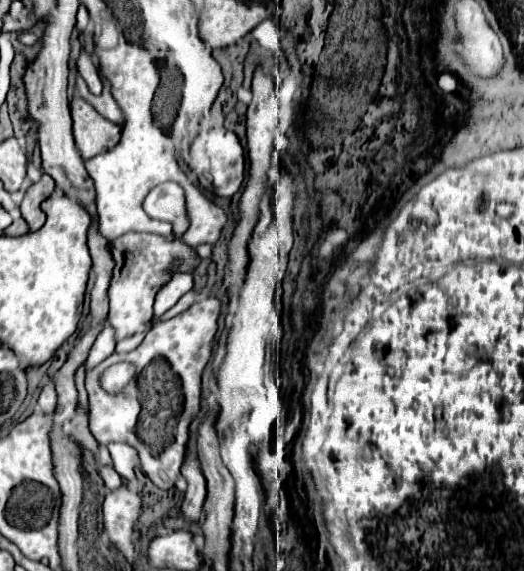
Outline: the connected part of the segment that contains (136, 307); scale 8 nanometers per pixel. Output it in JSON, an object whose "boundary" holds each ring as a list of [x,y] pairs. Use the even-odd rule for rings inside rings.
{"boundary":[[[173,227],[173,235],[177,239],[165,239],[163,235],[153,233],[125,233],[113,241],[109,241],[109,249],[115,261],[113,279],[109,287],[109,315],[107,321],[115,331],[115,341],[123,341],[139,331],[145,329],[145,325],[153,319],[153,301],[157,291],[171,281],[177,273],[193,273],[199,265],[199,257],[193,247],[187,243],[181,243],[181,235],[187,231],[187,227]],[[175,261],[181,261],[181,265],[175,267]]]}

